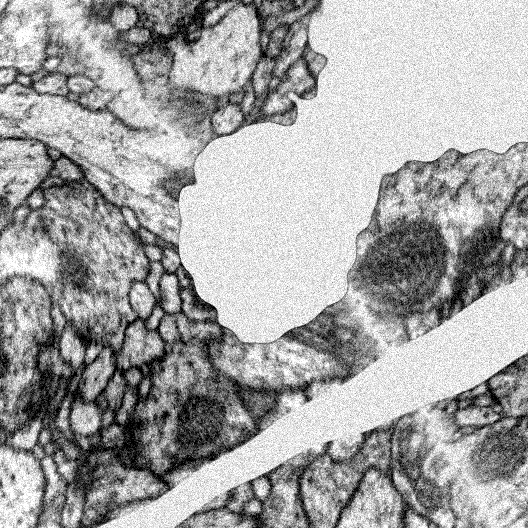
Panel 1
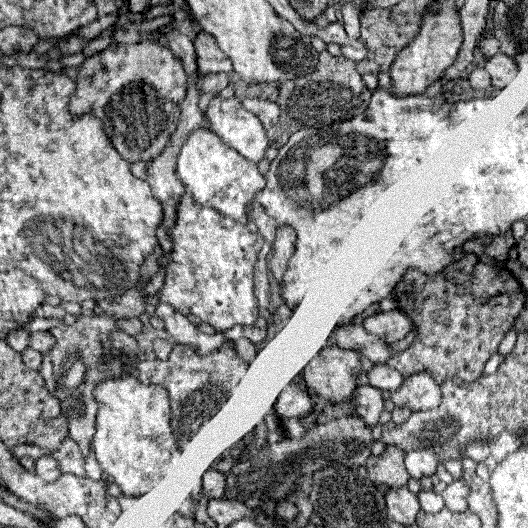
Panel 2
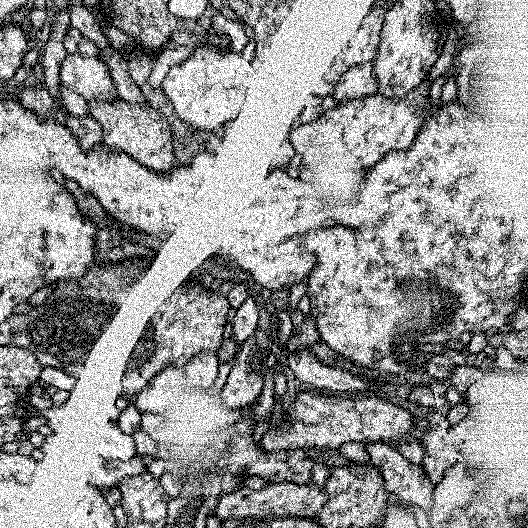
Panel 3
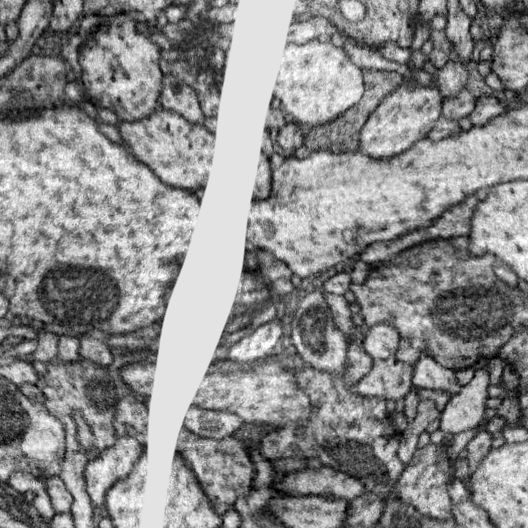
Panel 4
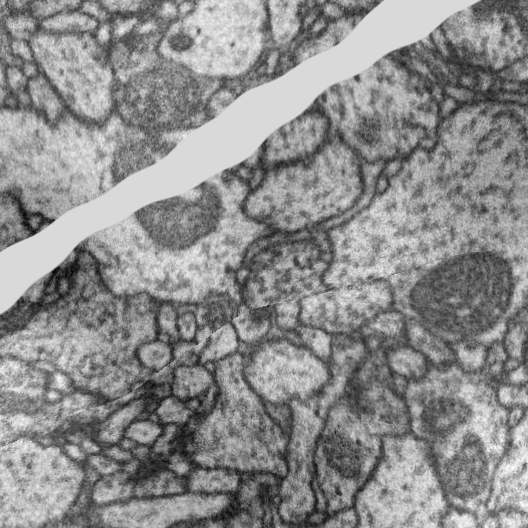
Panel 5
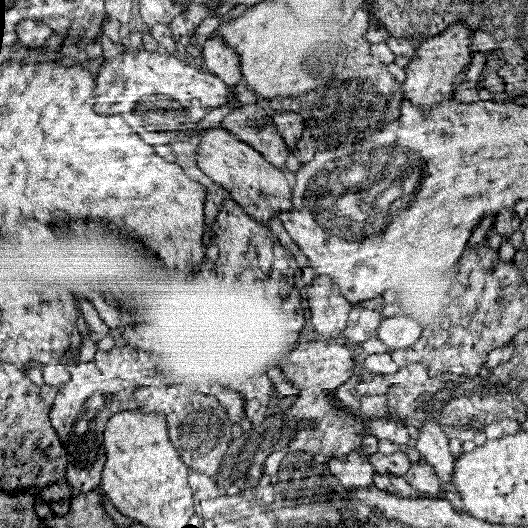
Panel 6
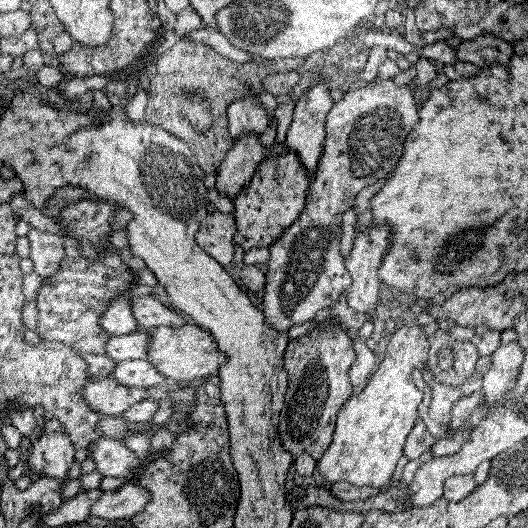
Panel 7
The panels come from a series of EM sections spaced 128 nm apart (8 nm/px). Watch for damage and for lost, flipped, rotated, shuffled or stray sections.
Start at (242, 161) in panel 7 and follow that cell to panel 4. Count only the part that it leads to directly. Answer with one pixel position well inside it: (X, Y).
(177, 96)

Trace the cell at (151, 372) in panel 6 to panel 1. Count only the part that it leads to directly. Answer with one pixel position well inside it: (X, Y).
(424, 481)

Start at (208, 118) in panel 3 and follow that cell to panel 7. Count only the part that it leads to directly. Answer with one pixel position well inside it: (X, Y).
(302, 11)

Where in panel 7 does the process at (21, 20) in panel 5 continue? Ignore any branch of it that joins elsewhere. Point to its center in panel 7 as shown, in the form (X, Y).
(10, 23)

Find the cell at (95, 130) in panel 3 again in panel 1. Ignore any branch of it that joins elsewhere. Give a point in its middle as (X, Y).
(94, 101)

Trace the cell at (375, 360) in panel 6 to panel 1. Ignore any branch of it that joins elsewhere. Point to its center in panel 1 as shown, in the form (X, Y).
(169, 287)

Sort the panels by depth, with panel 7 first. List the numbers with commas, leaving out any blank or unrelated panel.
7, 2, 6, 5, 1, 4, 3

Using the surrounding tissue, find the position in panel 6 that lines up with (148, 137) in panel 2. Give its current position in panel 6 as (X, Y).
(175, 136)

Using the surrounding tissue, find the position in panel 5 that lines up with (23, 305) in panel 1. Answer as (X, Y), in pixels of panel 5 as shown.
(21, 371)

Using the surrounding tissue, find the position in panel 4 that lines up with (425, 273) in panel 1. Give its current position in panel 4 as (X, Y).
(51, 292)

